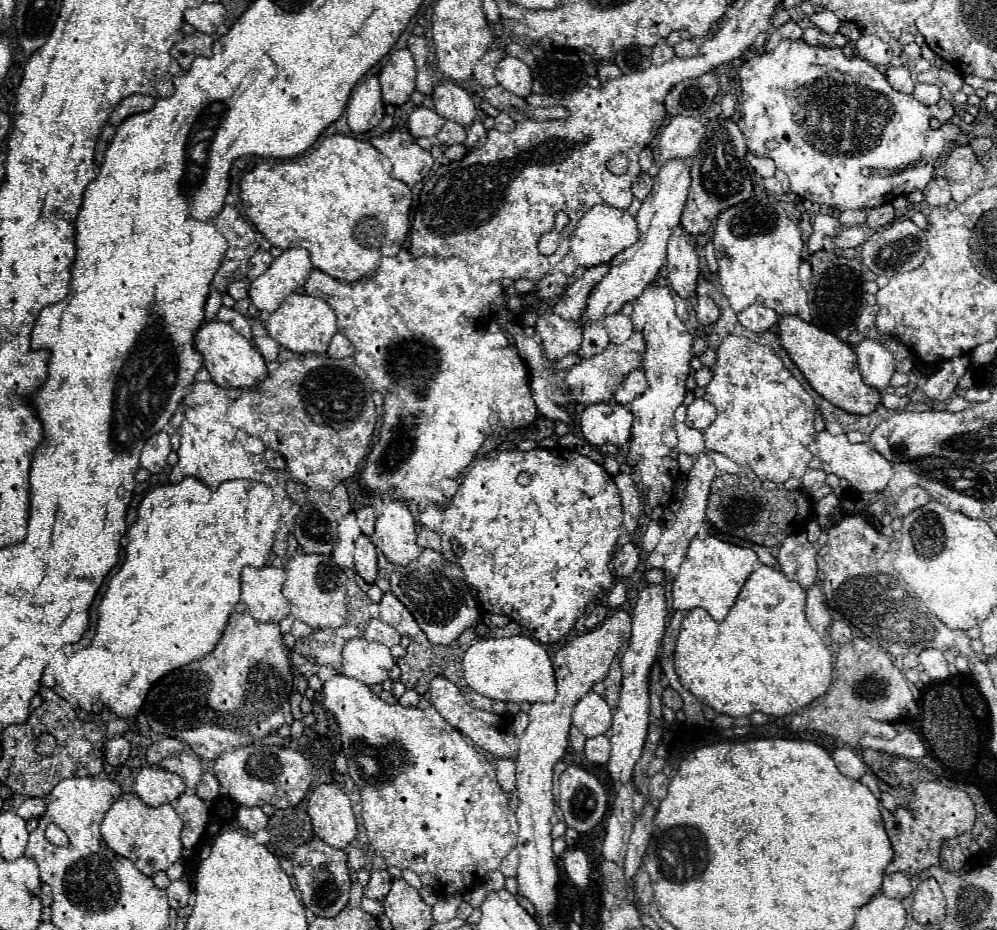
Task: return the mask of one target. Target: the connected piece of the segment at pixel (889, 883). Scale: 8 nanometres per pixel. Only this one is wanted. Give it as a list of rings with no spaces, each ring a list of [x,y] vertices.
[[[901,871],[885,873],[885,875],[883,875],[881,891],[883,891],[887,897],[903,899],[905,895],[911,893],[911,879],[909,879],[905,873],[901,873]]]

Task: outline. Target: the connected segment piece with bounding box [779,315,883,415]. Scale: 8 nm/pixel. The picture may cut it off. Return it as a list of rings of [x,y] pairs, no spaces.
[[[783,317],[779,325],[779,339],[781,345],[789,351],[795,365],[801,369],[803,377],[811,383],[811,387],[827,399],[831,405],[847,411],[847,413],[859,413],[859,415],[871,415],[877,405],[883,403],[883,393],[877,391],[877,387],[869,387],[869,383],[863,381],[861,373],[857,371],[855,353],[849,345],[841,343],[833,333],[827,333],[811,323],[805,323],[799,317]]]

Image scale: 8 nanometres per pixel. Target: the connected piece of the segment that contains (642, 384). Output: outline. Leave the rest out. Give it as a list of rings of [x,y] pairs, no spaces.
[[[639,367],[639,369],[631,371],[631,373],[623,379],[621,387],[619,387],[617,393],[615,393],[615,399],[617,399],[619,403],[627,405],[627,403],[631,403],[637,395],[641,395],[645,389],[647,389],[647,379],[645,379],[643,369]]]

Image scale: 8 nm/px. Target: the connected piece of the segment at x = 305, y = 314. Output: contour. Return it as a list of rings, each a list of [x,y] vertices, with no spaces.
[[[291,293],[281,307],[269,317],[267,321],[269,335],[283,347],[297,351],[297,353],[325,353],[333,335],[337,333],[337,319],[335,313],[329,309],[329,305],[319,299],[305,293]]]

